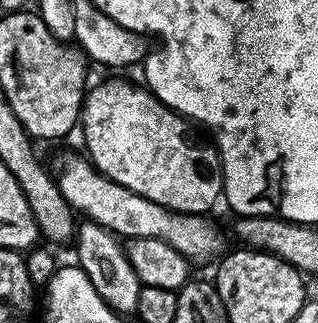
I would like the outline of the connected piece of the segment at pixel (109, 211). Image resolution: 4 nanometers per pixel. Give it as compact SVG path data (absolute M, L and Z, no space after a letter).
M68 153L54 169L56 186L68 200L73 210L85 218L96 221L121 239L130 237L153 237L170 243L184 257L204 261L207 257L215 258L225 252L224 237L214 222L207 216L198 213L175 213L173 209L162 207L104 176L87 156L79 157Z

